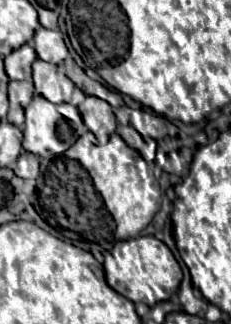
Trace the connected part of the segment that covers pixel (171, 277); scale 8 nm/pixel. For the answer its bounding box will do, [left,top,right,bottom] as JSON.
[103,235,183,306]

